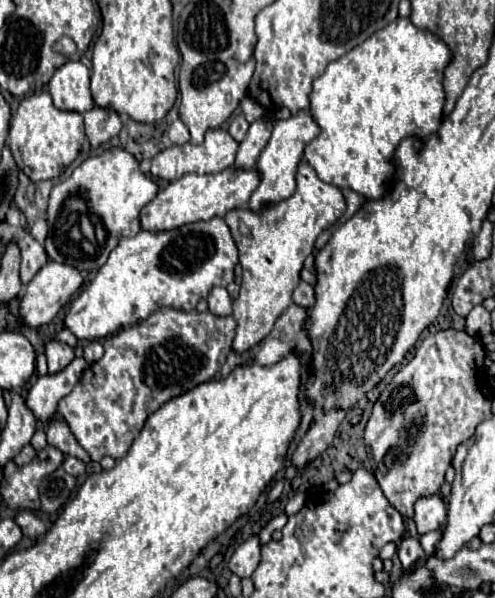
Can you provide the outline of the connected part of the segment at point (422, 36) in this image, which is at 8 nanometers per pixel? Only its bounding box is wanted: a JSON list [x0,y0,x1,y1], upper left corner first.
[305,18,451,198]

